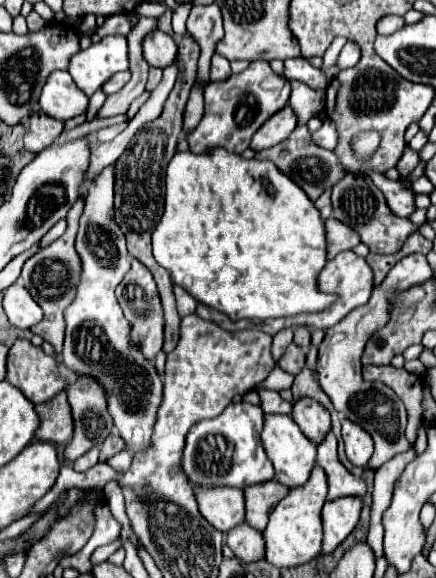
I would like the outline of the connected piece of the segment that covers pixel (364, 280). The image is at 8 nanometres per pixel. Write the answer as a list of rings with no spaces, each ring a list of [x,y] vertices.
[[[341,252],[337,254],[333,260],[329,260],[325,264],[325,268],[319,272],[317,276],[317,288],[325,294],[335,294],[337,300],[335,304],[331,304],[327,310],[323,312],[315,312],[315,314],[299,314],[299,316],[289,316],[289,318],[281,318],[281,320],[267,320],[267,322],[259,322],[259,328],[267,334],[277,334],[275,330],[281,330],[281,328],[297,328],[297,326],[315,326],[315,328],[321,328],[321,330],[327,330],[331,326],[335,326],[343,316],[347,316],[353,308],[365,304],[373,292],[373,272],[369,270],[367,262],[357,256],[355,252]]]

